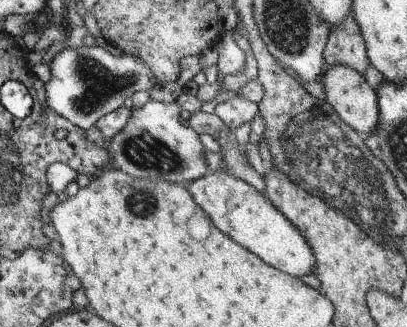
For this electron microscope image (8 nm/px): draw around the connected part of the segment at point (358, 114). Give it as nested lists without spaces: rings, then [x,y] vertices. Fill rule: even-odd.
[[[334,63],[325,68],[320,82],[323,84],[325,101],[349,127],[352,127],[362,138],[374,130],[379,119],[378,101],[376,91],[365,82],[363,74],[352,67]]]

